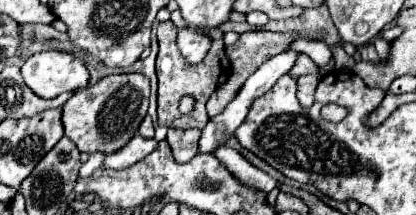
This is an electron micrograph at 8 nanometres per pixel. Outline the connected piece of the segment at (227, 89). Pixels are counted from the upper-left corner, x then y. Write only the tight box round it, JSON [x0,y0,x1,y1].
[207,31,295,117]

